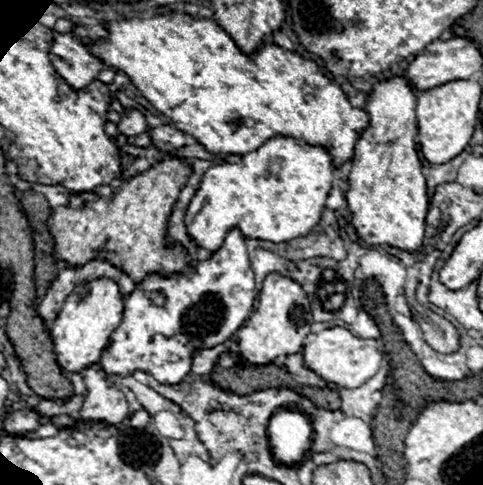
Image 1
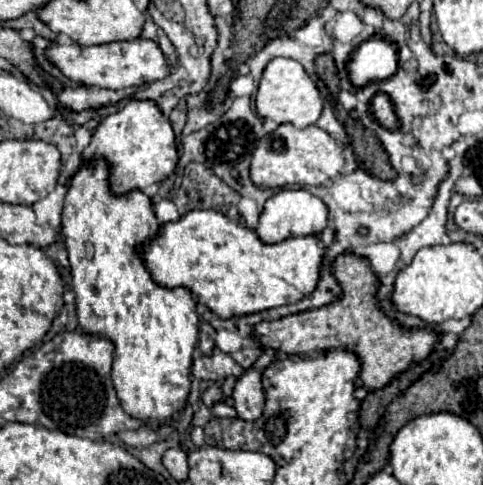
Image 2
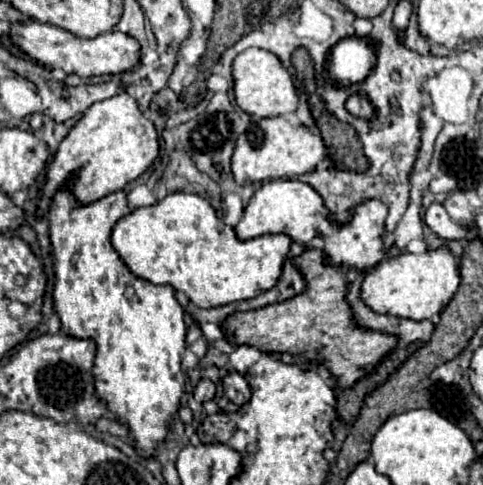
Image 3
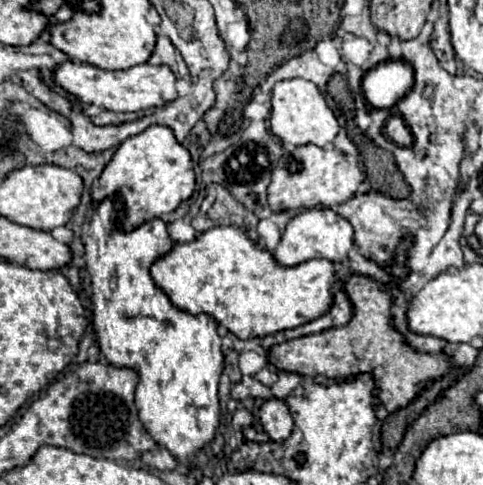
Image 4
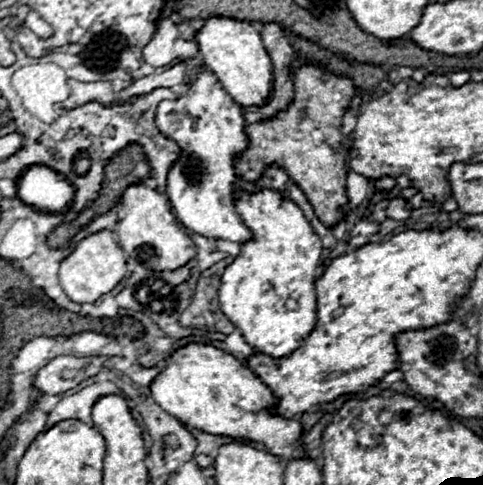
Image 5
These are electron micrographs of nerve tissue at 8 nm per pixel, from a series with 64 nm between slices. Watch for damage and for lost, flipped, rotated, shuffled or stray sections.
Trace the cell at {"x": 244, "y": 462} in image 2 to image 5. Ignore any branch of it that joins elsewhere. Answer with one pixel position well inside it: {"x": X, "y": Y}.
{"x": 476, "y": 187}

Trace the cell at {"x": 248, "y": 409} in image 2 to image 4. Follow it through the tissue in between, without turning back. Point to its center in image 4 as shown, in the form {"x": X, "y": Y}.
{"x": 276, "y": 419}

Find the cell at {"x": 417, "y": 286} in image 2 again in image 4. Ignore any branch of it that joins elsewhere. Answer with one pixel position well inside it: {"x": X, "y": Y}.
{"x": 455, "y": 307}

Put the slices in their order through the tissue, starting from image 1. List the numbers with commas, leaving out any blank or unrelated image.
1, 5, 3, 4, 2

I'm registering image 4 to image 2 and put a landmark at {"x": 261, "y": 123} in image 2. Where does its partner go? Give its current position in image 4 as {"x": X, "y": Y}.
{"x": 281, "y": 143}

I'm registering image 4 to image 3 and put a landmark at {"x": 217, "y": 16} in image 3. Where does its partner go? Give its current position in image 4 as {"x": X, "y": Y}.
{"x": 247, "y": 47}

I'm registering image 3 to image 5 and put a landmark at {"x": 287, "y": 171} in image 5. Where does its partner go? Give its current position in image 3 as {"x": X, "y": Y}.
{"x": 281, "y": 299}

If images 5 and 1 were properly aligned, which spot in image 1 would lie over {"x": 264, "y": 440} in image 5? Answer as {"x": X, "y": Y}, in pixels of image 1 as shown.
{"x": 404, "y": 128}

